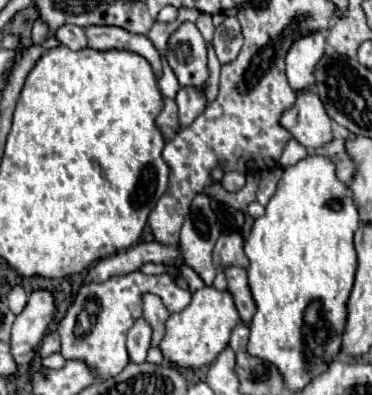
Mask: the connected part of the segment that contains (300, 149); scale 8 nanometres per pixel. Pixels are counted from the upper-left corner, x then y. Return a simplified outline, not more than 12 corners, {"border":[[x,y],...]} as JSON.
{"border":[[290,140],[282,152],[280,166],[294,166],[306,158],[308,150]]}

